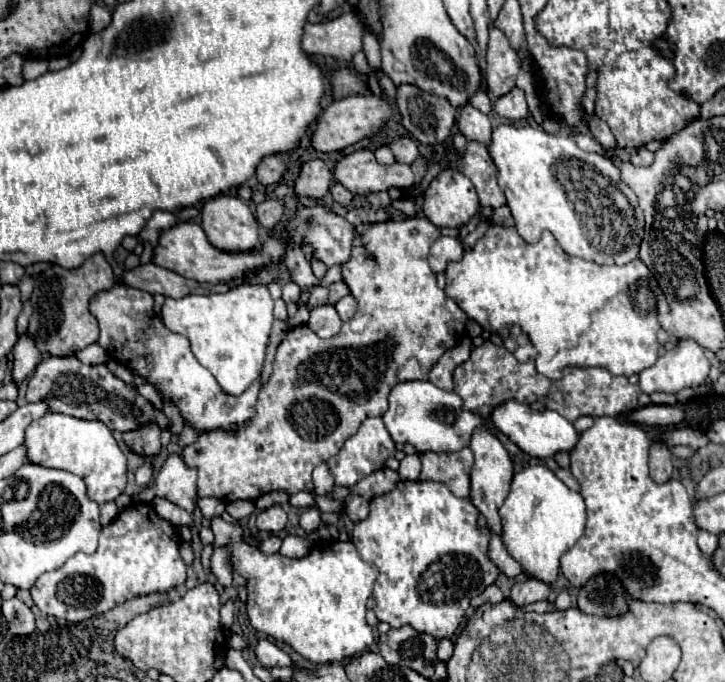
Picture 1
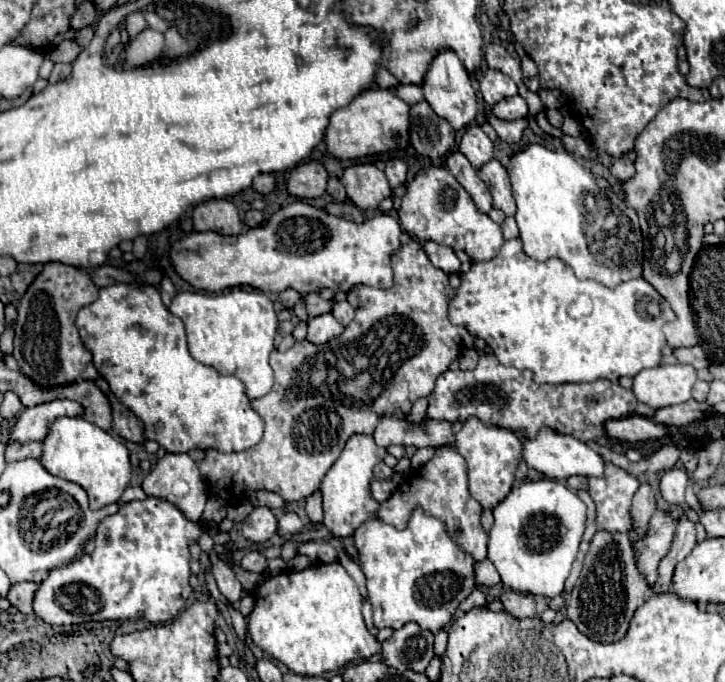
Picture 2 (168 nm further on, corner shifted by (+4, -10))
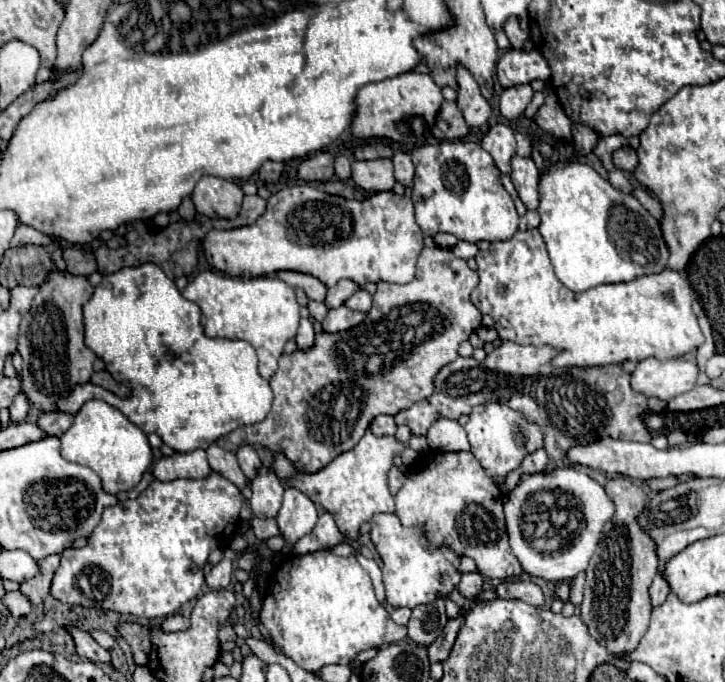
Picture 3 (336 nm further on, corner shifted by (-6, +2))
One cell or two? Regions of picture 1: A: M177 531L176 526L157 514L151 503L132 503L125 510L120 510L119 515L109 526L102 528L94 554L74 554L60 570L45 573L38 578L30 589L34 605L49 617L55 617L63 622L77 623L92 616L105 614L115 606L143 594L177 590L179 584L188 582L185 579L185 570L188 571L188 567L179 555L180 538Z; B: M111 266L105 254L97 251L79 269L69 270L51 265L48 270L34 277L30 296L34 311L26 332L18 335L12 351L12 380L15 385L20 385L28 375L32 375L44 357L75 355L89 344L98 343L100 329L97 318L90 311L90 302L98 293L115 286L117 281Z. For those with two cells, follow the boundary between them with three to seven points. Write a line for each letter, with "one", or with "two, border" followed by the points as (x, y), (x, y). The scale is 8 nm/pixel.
A: one
B: two, border (26, 332), (35, 339), (35, 344), (43, 357)

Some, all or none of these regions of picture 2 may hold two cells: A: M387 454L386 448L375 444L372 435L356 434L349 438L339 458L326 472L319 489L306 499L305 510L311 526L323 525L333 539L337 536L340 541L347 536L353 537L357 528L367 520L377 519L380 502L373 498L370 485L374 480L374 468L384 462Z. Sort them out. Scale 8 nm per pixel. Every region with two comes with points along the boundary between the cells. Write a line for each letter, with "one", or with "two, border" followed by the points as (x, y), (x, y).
A: two, border (318, 489), (323, 513), (321, 524)

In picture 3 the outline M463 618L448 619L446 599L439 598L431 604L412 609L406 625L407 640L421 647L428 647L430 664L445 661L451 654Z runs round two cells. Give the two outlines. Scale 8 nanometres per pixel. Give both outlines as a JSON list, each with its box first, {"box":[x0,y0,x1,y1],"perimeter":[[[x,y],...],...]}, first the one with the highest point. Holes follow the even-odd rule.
[{"box":[406,598,447,647],"perimeter":[[[439,598],[431,604],[422,604],[412,609],[406,625],[407,640],[421,647],[428,647],[441,636],[447,625],[446,599]]]},{"box":[428,615,463,664],"perimeter":[[[461,615],[458,618],[448,619],[447,625],[443,628],[443,632],[441,632],[441,636],[431,646],[428,646],[430,664],[434,662],[443,663],[449,657],[462,622],[463,618]]]}]

